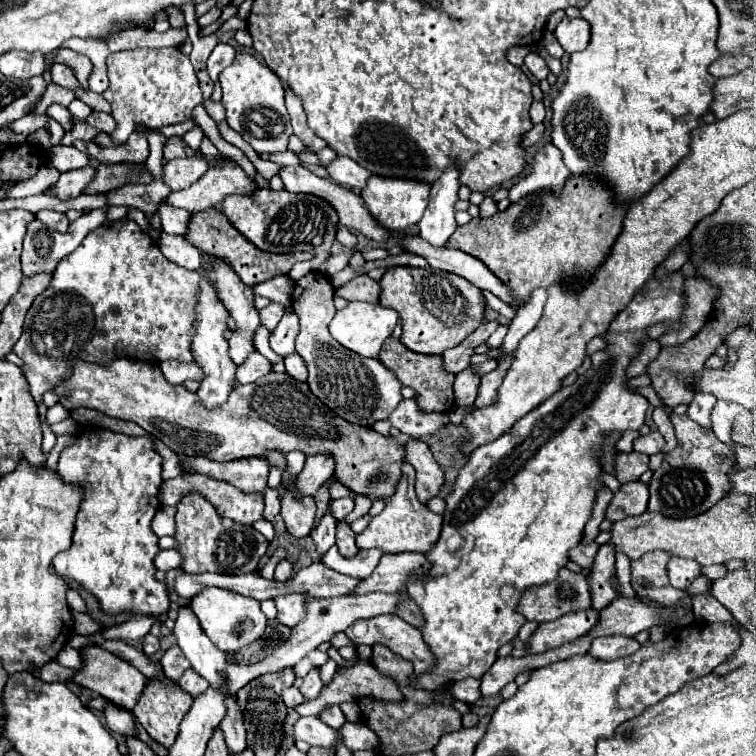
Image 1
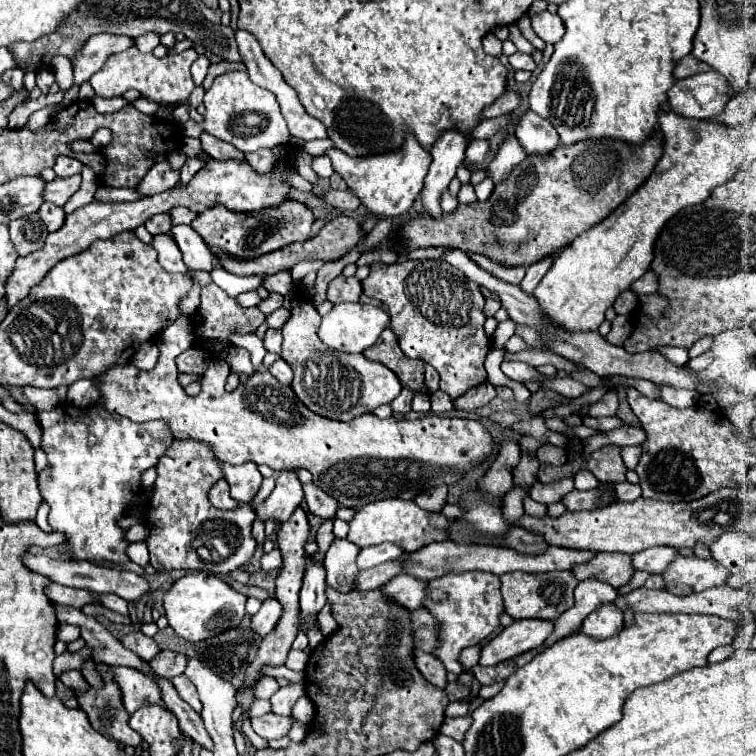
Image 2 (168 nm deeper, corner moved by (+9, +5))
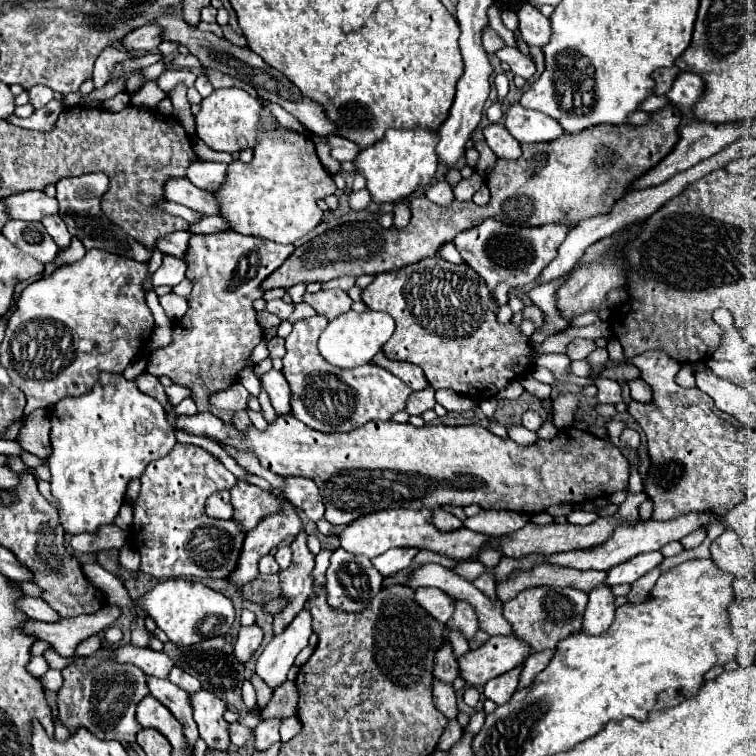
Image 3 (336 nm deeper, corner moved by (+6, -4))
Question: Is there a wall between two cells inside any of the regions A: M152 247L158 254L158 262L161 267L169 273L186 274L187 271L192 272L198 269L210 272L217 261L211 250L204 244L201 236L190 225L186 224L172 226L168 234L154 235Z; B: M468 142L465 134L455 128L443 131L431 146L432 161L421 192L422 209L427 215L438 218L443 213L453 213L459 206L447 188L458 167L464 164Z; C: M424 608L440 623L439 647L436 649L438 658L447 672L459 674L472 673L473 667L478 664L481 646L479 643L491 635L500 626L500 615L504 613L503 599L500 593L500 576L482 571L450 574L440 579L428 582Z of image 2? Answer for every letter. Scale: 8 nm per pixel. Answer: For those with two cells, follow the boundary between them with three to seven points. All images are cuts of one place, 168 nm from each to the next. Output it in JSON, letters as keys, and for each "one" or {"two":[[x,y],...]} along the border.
{"A":{"two":[[167,234],[179,249],[183,263],[188,270]]},"B":{"two":[[447,190],[439,197],[439,206],[443,212]]},"C":{"two":[[478,644],[467,646],[458,655],[458,662],[464,671]]}}

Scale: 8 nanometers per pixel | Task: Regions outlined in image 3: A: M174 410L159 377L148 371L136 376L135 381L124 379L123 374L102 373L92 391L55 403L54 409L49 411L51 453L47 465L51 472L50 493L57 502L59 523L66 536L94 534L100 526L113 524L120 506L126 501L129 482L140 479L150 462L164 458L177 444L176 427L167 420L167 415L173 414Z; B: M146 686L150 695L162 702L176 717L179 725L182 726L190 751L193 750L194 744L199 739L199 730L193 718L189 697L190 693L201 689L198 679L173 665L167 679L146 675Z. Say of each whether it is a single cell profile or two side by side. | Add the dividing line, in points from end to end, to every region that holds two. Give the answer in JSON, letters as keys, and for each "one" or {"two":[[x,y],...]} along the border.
{"A":{"two":[[135,381],[135,385],[143,393],[153,397],[167,414]]},"B":{"two":[[166,679],[179,685],[189,693]]}}

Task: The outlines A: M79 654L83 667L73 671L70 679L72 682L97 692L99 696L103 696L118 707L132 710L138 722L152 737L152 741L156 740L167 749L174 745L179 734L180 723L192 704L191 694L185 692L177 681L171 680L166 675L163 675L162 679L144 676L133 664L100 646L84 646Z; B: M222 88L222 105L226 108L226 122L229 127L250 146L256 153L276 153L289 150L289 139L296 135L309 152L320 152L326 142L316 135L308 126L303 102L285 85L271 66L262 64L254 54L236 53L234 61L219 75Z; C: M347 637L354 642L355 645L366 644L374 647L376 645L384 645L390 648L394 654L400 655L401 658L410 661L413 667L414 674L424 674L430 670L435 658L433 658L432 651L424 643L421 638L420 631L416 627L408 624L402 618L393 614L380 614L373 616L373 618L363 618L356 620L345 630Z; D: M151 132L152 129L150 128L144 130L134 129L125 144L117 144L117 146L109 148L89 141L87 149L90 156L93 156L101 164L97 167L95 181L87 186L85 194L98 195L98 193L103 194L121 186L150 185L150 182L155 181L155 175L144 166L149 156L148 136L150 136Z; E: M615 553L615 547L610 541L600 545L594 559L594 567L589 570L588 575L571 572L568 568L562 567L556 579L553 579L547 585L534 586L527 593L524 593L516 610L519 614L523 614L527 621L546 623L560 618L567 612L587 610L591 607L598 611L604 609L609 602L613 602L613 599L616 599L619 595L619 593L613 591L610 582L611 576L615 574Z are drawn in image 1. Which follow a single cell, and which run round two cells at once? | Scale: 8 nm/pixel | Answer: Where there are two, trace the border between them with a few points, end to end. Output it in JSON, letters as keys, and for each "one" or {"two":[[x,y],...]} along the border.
{"A":{"two":[[147,677],[147,681],[143,685],[132,710]]},"B":{"two":[[285,85],[285,108],[293,134]]},"C":"one","D":{"two":[[101,163],[125,161],[143,166]]},"E":{"two":[[588,575],[589,591],[591,606]]}}

